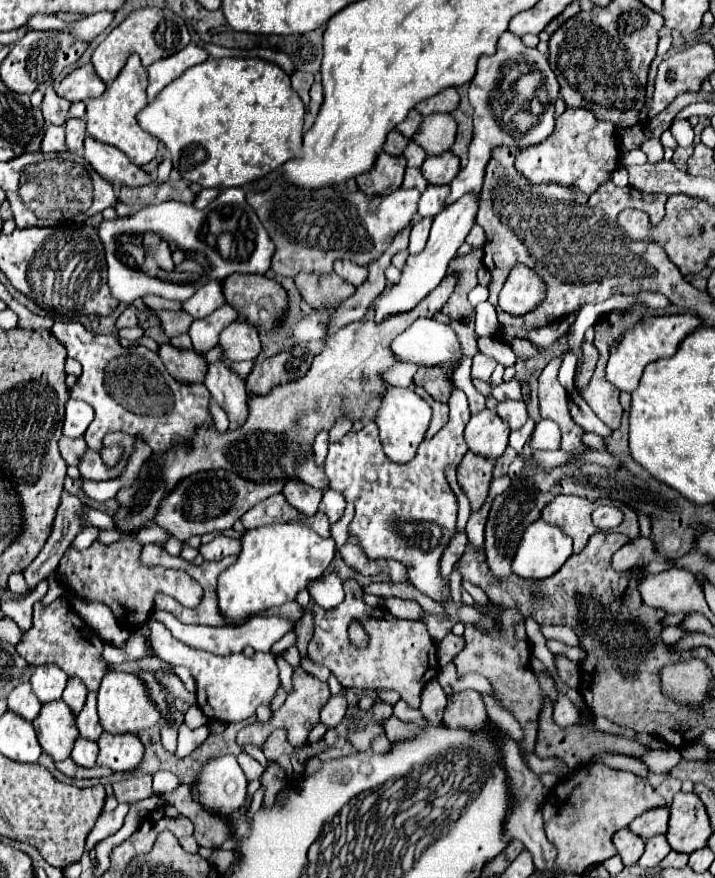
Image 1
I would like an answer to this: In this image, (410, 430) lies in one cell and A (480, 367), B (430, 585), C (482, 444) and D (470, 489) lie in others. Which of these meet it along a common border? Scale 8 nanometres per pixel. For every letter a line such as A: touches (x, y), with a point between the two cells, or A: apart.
A: apart
B: touches (384, 451)
C: apart
D: apart

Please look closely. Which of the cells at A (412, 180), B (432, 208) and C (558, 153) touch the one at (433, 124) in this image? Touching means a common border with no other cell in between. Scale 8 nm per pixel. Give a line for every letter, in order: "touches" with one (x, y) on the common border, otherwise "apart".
A: apart
B: apart
C: apart

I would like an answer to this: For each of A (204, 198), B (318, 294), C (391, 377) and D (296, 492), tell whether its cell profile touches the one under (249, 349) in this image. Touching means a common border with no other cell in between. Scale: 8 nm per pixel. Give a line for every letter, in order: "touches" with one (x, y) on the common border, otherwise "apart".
A: apart
B: apart
C: apart
D: apart

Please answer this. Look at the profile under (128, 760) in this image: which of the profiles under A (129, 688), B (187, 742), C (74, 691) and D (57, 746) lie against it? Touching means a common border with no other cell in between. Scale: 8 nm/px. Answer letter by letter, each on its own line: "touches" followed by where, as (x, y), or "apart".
A: touches (120, 733)
B: apart
C: apart
D: apart

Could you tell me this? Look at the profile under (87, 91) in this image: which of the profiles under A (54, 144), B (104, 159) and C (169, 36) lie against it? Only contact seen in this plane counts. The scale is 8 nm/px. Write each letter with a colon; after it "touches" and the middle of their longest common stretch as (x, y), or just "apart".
A: apart
B: apart
C: touches (96, 72)

